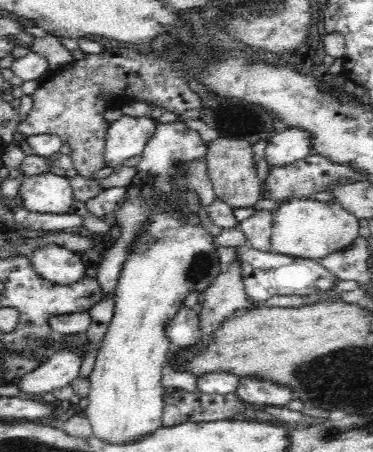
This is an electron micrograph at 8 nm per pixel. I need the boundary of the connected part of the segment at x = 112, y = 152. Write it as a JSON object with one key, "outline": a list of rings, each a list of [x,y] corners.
{"outline":[[[123,114],[108,125],[105,161],[107,166],[114,168],[132,157],[142,155],[159,123],[148,114]]]}

